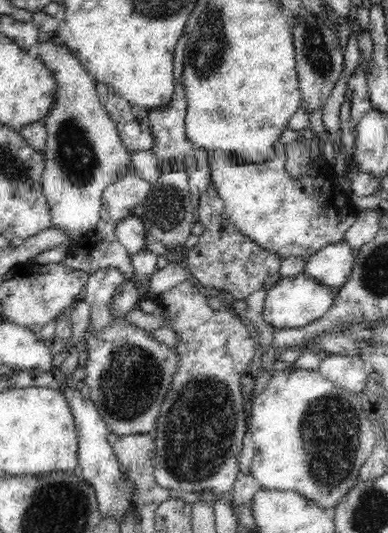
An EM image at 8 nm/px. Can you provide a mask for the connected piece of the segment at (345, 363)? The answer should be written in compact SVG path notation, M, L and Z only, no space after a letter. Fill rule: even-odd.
M326 353L323 354L318 371L335 386L355 394L363 392L371 374L361 358Z

